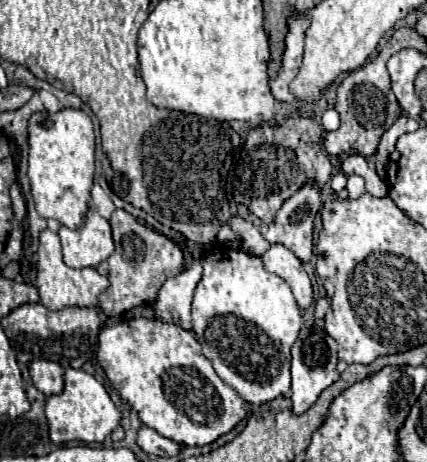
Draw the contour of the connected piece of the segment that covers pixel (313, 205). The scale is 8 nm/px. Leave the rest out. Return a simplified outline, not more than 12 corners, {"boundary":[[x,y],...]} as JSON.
{"boundary":[[306,184],[264,232],[302,262],[312,256],[320,192]]}

